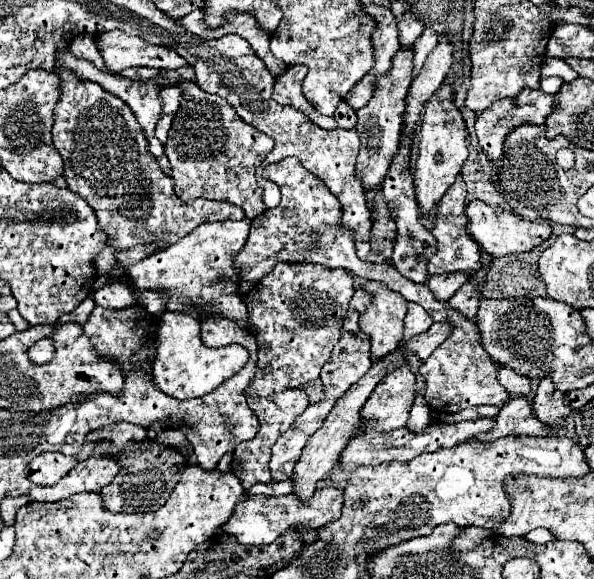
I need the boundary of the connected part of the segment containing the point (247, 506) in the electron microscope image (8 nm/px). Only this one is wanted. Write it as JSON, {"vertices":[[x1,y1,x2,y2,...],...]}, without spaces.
{"vertices":[[334,487,316,489,316,493,312,495,310,501,298,501,298,497,294,497,294,495,242,497,242,501,234,509,234,517,230,517,230,521,226,525,222,525,222,529,218,529,218,531,236,535,238,541,246,543,246,545,264,545,264,543,272,543,276,537,286,533,290,527,320,529,324,525,338,521,340,513,342,513,342,505,344,505,344,493,342,493,342,489,334,489]]}

